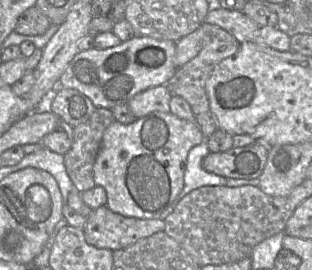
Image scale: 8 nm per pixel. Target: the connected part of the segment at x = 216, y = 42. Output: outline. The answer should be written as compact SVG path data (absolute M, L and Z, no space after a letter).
M216 27L210 41L200 50L200 52L182 67L178 68L174 76L168 81L167 88L172 95L183 98L190 106L195 116L196 125L204 135L205 139L212 136L218 126L213 114L210 112L210 104L207 98L207 81L215 67L223 60L234 55L239 49L240 43L226 30Z

